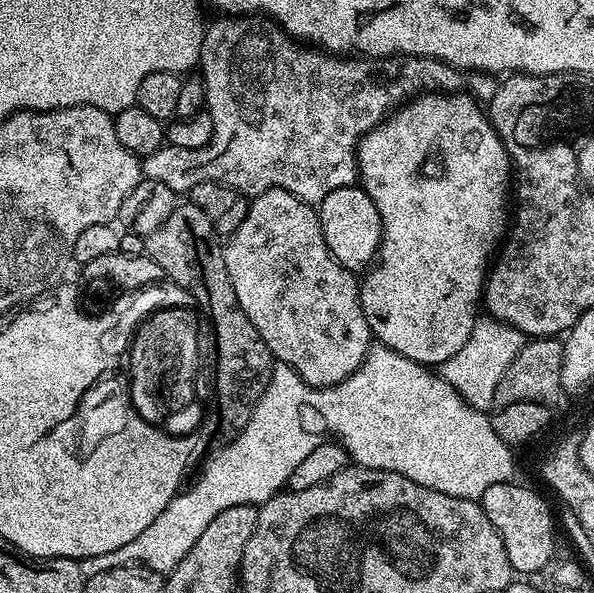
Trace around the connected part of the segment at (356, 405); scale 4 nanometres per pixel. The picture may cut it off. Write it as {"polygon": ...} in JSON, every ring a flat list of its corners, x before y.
{"polygon":[[383,345,369,347,360,368,346,377,346,381,333,387,306,385,293,367,276,363,262,397,252,409,246,429,231,438,227,442,230,444,207,461,194,489,177,493,170,505,158,513,153,524,143,533,138,533,130,545,122,545,122,549,114,553,79,560,81,573,91,577,115,567,136,564,161,573,173,571,218,514,235,505,259,505,279,494,287,486,295,466,311,450,329,439,339,443,357,466,402,473,402,477,410,477,410,481,418,485,426,485,459,499,479,500,490,485,509,482,516,467,512,460,513,448,494,433,491,418,485,412,471,407,435,370,402,357,402,353,394,353,394,349]]}

